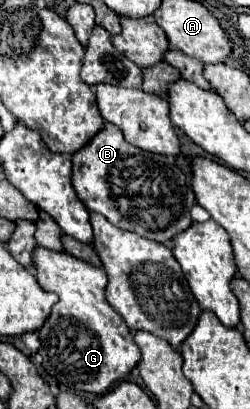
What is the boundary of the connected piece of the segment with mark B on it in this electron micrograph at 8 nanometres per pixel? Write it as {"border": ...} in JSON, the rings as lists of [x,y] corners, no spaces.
{"border":[[[107,122],[81,150],[73,154],[71,182],[81,202],[91,212],[103,214],[113,226],[137,232],[155,242],[169,242],[193,222],[189,208],[195,204],[195,198],[189,180],[187,156],[161,156],[137,150],[133,144],[125,142],[117,126]]]}

